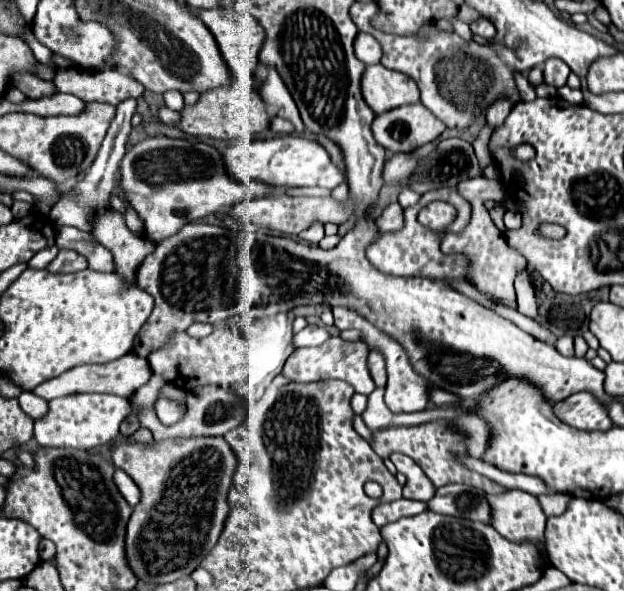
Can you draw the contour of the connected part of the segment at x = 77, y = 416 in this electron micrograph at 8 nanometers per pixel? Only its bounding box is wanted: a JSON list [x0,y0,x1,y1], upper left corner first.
[35,393,131,449]

